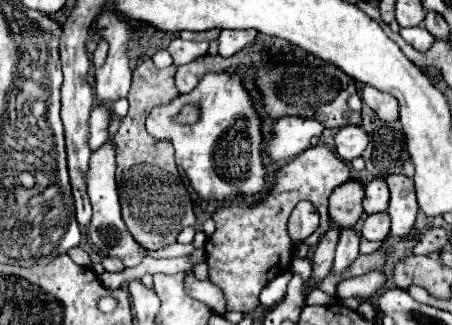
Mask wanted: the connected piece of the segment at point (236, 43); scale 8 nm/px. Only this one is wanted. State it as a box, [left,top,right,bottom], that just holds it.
[220,29,258,57]

